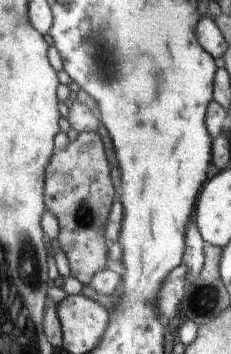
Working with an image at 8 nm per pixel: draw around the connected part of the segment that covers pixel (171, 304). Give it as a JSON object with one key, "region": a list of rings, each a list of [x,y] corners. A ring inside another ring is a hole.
{"region":[[[181,263],[165,277],[161,291],[159,291],[159,311],[161,311],[161,323],[167,325],[169,319],[173,319],[175,311],[179,309],[180,301],[185,291],[185,277],[187,267]]]}

